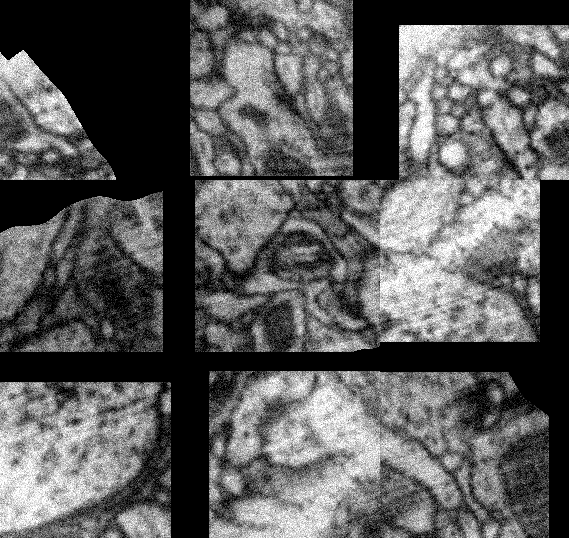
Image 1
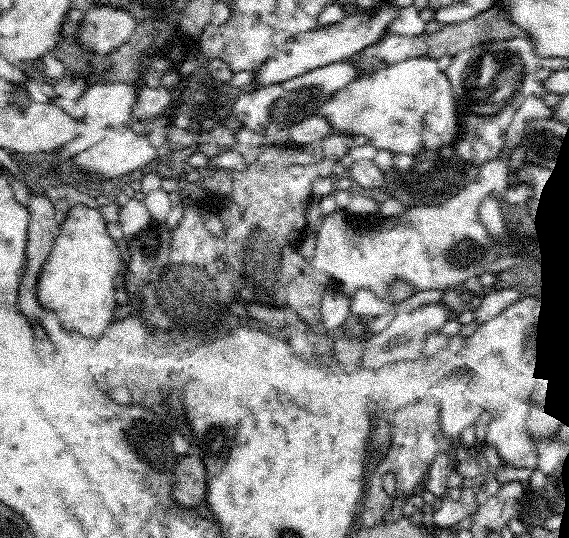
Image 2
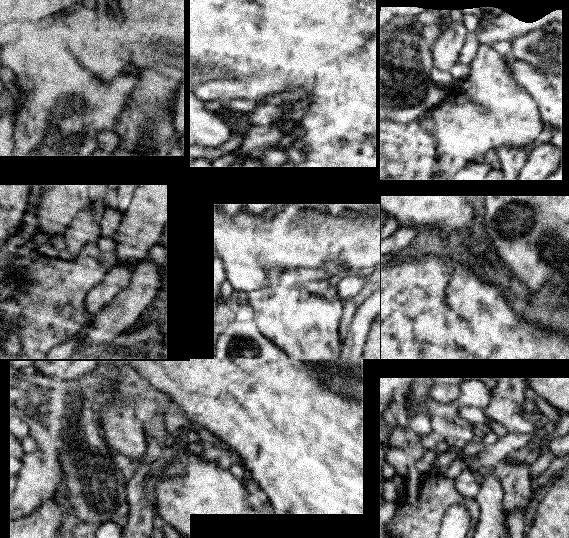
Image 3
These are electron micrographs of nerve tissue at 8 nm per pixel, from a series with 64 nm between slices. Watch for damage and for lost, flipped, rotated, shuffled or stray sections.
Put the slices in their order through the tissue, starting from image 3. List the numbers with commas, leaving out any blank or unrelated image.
3, 1, 2

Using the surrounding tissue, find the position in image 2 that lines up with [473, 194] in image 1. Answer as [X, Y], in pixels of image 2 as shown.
[119, 226]

